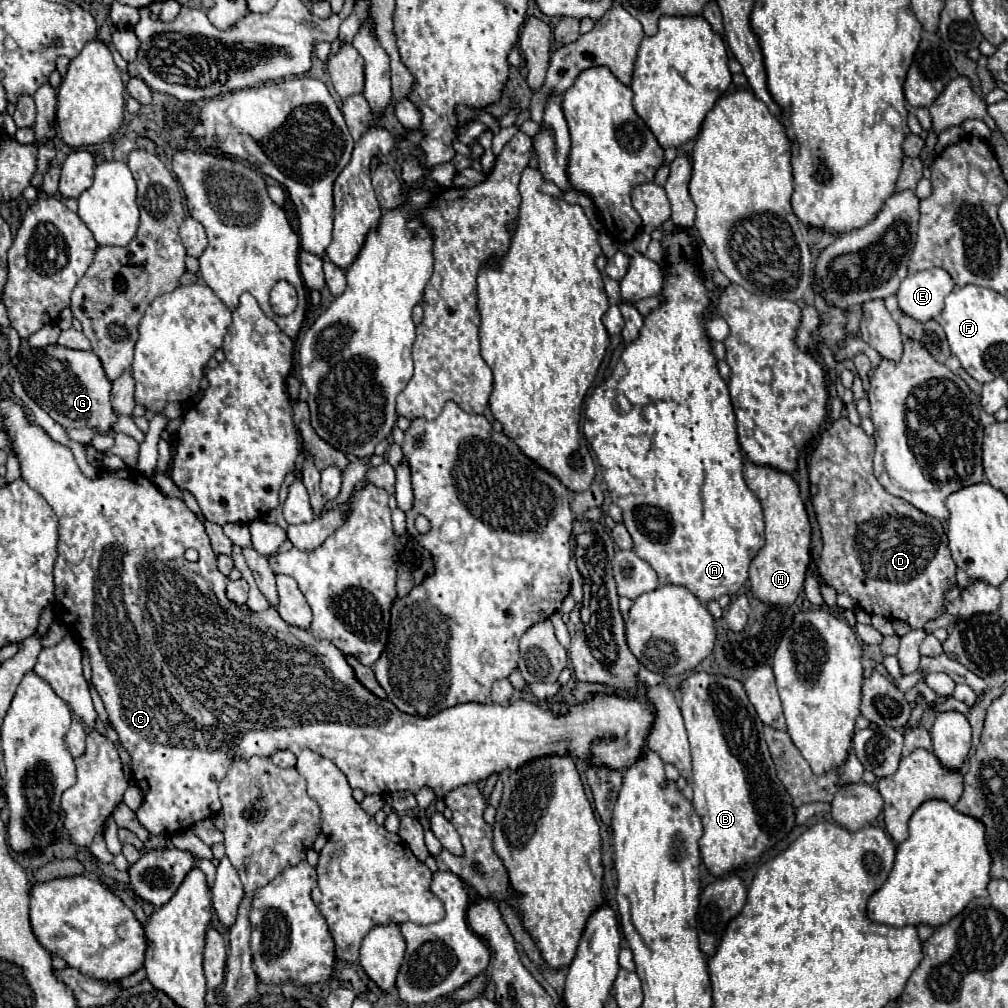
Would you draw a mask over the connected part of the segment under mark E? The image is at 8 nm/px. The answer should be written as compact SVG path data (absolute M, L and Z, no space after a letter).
M942 268L910 272L898 292L898 306L904 314L918 322L928 322L940 316L944 308L944 298L952 292L954 282L950 274Z

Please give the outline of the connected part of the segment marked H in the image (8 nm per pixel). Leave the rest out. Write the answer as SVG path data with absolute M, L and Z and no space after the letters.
M750 462L744 464L744 480L746 486L758 496L766 522L766 544L750 564L752 594L764 604L792 606L804 586L806 568L810 562L810 522L798 484L790 474L766 466L754 466Z

